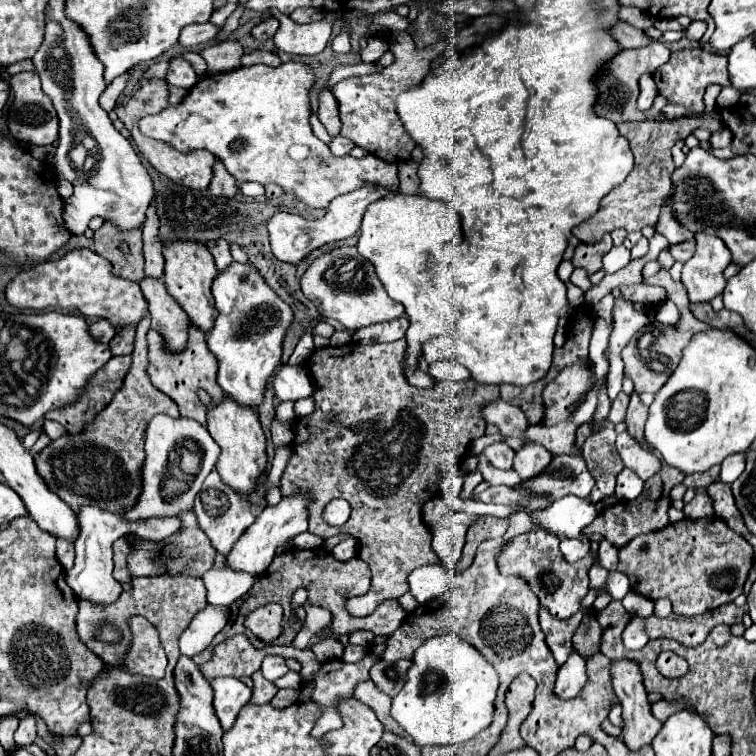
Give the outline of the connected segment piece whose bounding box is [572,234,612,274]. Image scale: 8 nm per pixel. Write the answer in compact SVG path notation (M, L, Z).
M604 234L604 238L596 244L580 244L572 256L572 264L576 268L584 268L588 274L594 274L602 268L604 254L612 248L610 234Z

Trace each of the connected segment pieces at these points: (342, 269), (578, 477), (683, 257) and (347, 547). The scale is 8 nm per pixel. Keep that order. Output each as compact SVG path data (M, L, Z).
M342 246L322 258L314 260L300 280L304 296L318 306L318 312L326 318L338 320L348 330L360 330L370 324L390 322L402 316L402 304L392 300L384 284L378 280L372 262L362 258L354 246Z
M582 454L556 456L540 476L526 480L530 490L536 494L548 494L552 500L558 500L566 494L588 498L594 484L596 482Z
M694 240L688 242L680 242L676 246L670 246L670 254L676 262L686 262L692 254L694 254Z
M348 538L348 540L340 542L340 544L336 544L334 550L332 550L332 556L334 556L338 562L348 562L348 560L352 560L356 554L358 554L358 542L356 542L356 538Z

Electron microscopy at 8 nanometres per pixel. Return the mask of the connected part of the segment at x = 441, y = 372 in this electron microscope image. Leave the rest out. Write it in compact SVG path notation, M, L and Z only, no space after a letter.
M442 360L430 366L430 376L436 380L456 380L456 382L466 382L470 380L468 368L464 368L460 362L456 360Z

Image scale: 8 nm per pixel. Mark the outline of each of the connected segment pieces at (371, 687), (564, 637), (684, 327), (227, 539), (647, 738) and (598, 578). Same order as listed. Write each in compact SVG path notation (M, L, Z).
M372 680L356 686L354 698L364 702L366 706L370 706L386 730L392 730L396 734L404 734L404 730L400 730L400 724L396 720L392 720L392 716L390 716L390 698Z
M544 606L540 608L540 626L546 634L548 648L556 656L558 666L562 666L566 662L566 658L570 656L570 652L572 652L572 634L580 626L582 618L584 618L584 610L580 610L580 614L576 614L572 620L556 620L548 614L548 610L544 610Z
M690 310L688 312L680 312L680 320L676 324L648 324L642 330L638 330L630 342L626 344L626 348L622 350L624 356L624 374L634 382L634 390L636 392L652 392L656 394L664 382L670 378L670 374L676 370L680 358L682 358L682 350L688 344L688 336L692 336L698 330L708 330L710 326L702 320L698 320Z
M212 470L208 474L208 478L204 480L204 490L206 488L214 488L214 490L224 492L228 496L230 506L220 516L208 516L202 508L202 502L200 502L200 506L194 506L194 514L198 518L200 528L210 538L212 546L222 554L228 554L230 548L234 546L234 542L242 536L242 532L256 520L256 516L252 512L250 502L240 498L240 494L236 490L232 490L228 484L224 484L216 470Z
M614 660L610 664L610 674L612 674L612 688L614 688L616 698L620 700L622 718L624 718L620 738L626 742L628 750L640 750L640 748L648 746L652 742L652 738L658 734L658 730L662 728L662 722L650 714L650 704L646 700L646 688L642 682L640 664L636 660Z
M592 566L592 568L588 570L588 578L592 578L592 586L598 588L598 586L602 586L604 580L608 578L608 572L606 572L602 566Z

